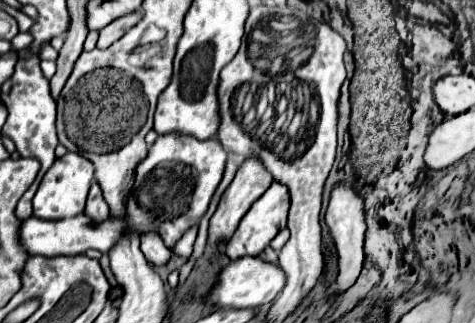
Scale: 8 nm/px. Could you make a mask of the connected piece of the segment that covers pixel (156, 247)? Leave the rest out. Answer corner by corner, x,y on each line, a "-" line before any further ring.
145,231
139,235
141,239
141,251
153,265
165,265
171,259
171,251
165,247
165,243
159,239
157,233

